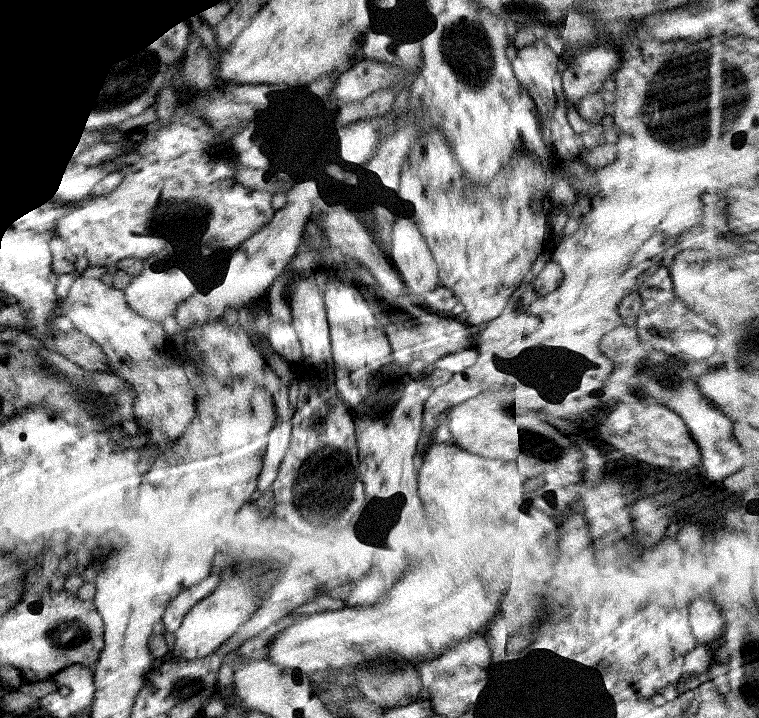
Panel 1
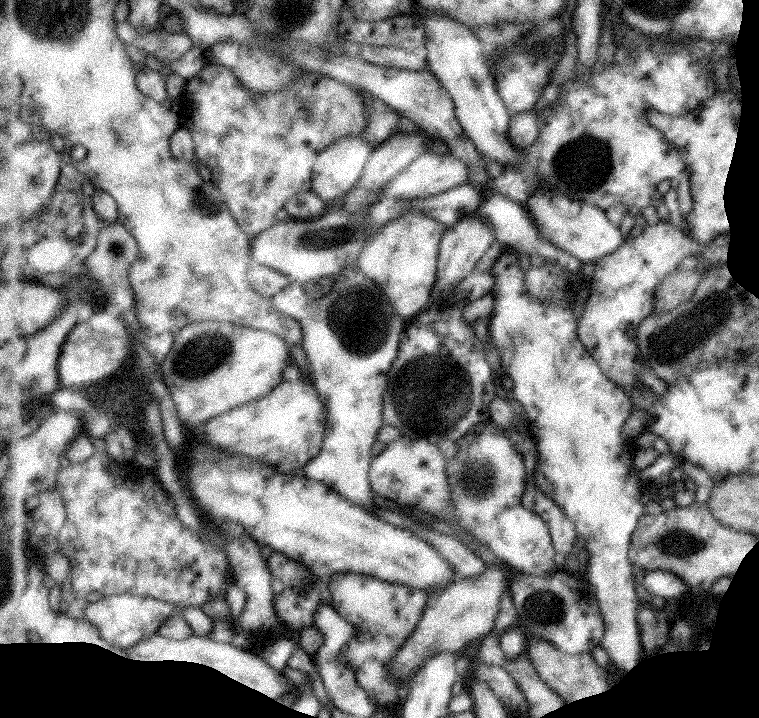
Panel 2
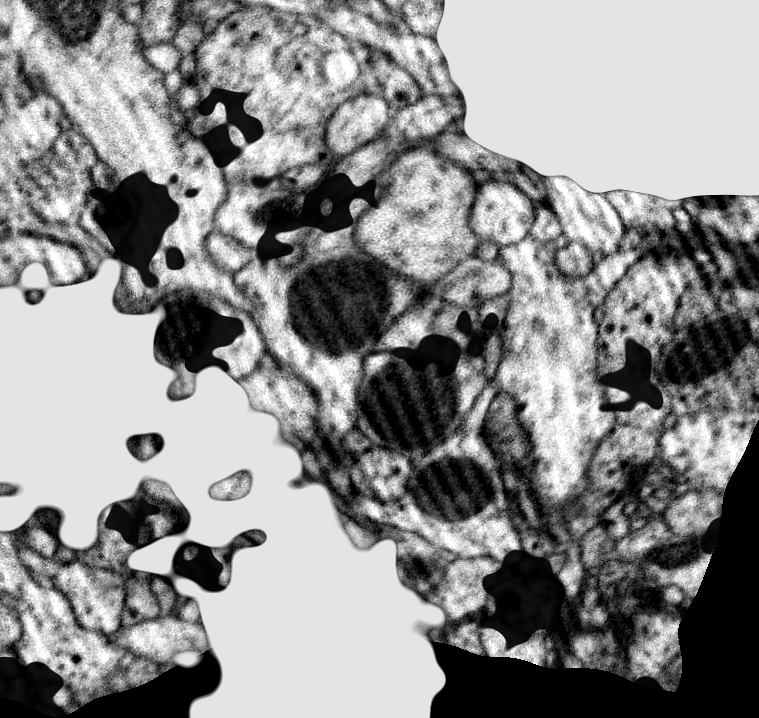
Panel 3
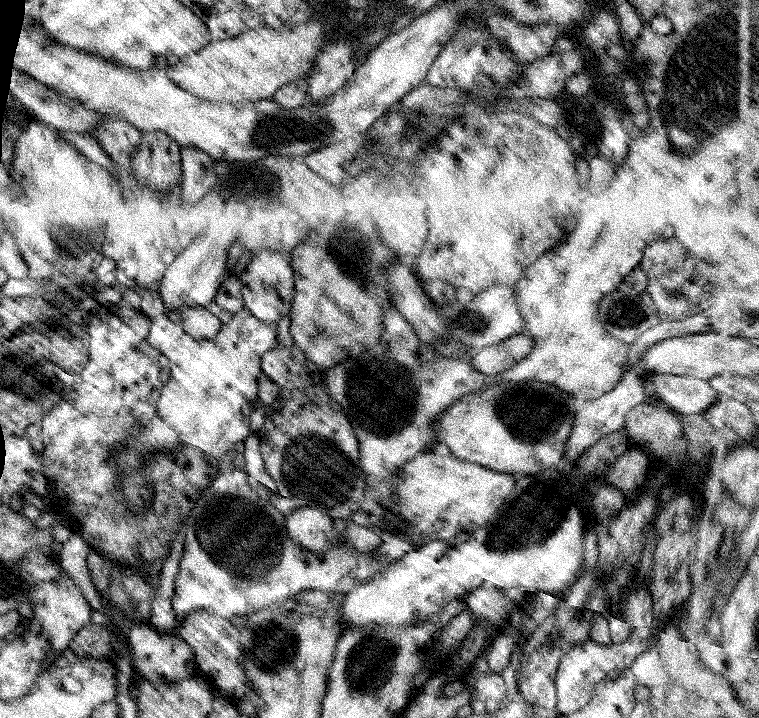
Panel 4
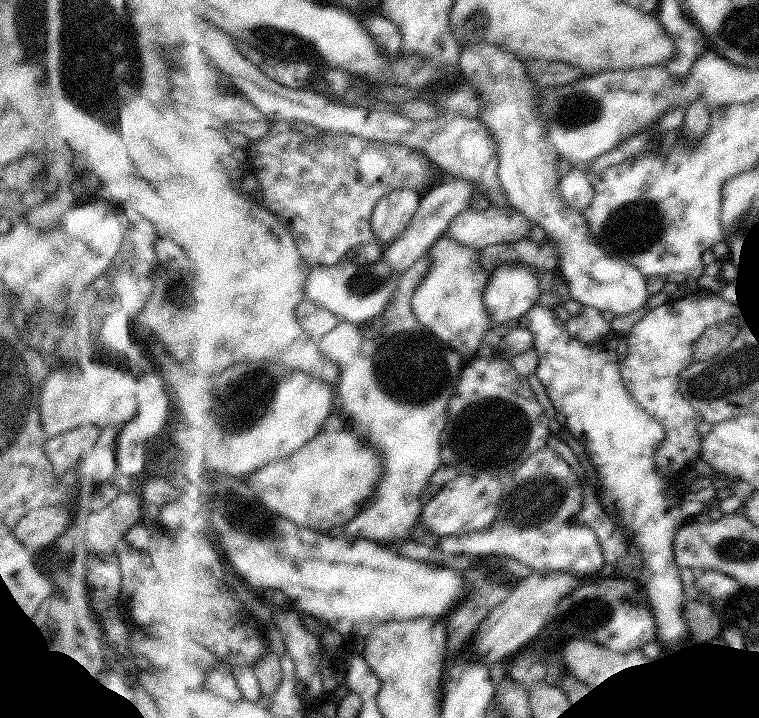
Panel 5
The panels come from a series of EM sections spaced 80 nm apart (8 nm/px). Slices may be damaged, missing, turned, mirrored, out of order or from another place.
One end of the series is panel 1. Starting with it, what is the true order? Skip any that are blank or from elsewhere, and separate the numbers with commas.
1, 2, 5, 3, 4

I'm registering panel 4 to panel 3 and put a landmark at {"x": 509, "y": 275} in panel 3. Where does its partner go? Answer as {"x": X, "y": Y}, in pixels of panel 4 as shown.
{"x": 261, "y": 355}

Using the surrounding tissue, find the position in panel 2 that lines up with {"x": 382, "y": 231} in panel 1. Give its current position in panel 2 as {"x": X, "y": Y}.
{"x": 378, "y": 163}

